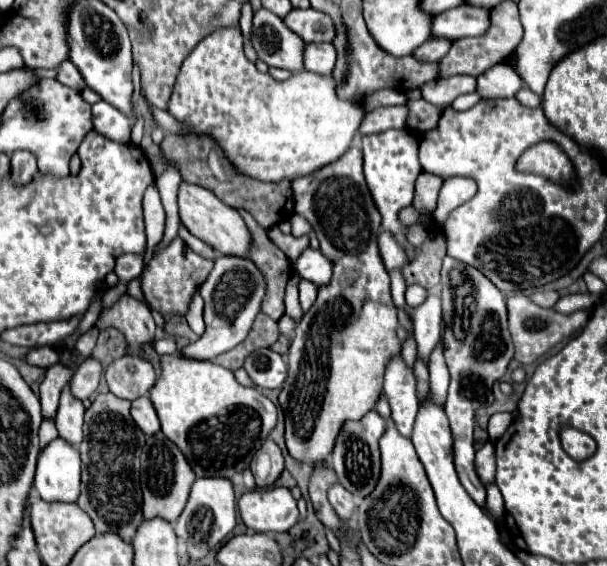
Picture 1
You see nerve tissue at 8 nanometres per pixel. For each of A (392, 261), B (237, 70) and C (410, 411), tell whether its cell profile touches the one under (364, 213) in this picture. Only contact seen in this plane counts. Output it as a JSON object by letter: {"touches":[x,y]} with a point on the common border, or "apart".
{"A":{"touches":[380,252]},"B":{"touches":[324,165]},"C":{"touches":[385,368]}}

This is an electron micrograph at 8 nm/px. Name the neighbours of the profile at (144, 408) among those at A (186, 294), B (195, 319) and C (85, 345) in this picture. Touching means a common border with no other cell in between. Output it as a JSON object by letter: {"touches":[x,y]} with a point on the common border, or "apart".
{"A":"apart","B":"apart","C":"apart"}

